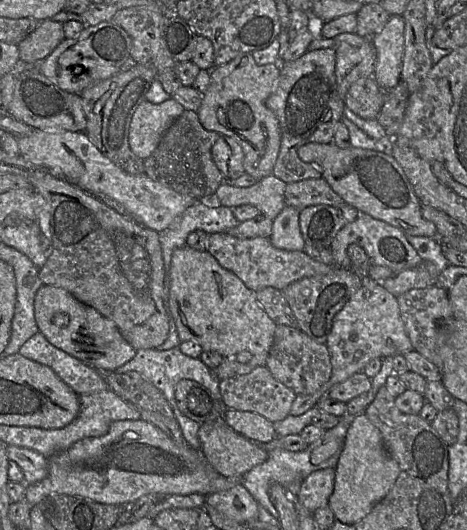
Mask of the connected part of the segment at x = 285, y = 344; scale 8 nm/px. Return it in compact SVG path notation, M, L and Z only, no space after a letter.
M276 325L274 340L265 366L275 379L296 395L312 395L319 391L332 375L330 353L325 344L318 343L298 327Z

